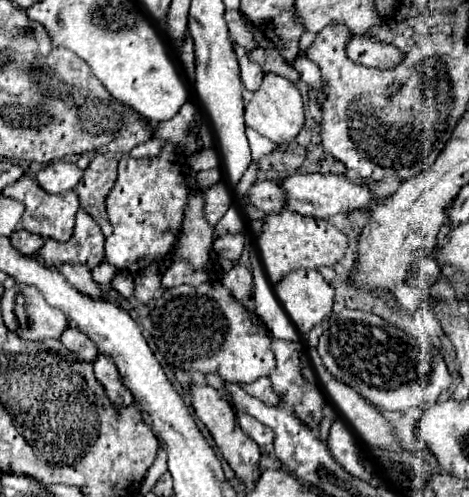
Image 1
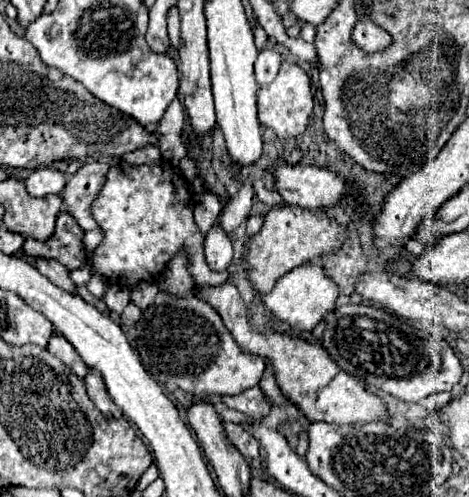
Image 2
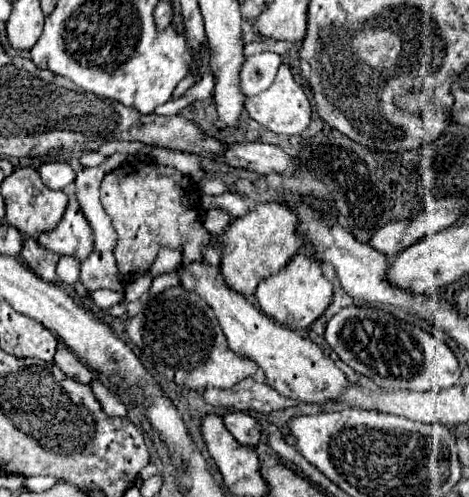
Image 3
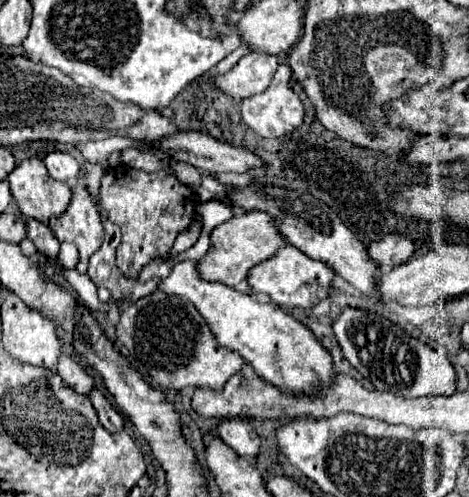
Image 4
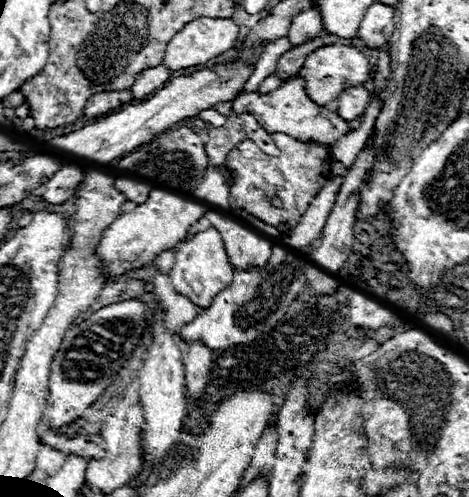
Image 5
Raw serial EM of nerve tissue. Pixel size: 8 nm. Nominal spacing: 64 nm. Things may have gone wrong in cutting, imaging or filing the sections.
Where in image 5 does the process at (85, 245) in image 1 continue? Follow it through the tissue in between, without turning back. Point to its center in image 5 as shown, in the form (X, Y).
(287, 110)

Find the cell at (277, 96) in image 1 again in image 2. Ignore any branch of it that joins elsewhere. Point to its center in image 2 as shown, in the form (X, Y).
(286, 105)

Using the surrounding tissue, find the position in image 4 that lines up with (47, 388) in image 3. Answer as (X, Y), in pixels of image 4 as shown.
(48, 396)

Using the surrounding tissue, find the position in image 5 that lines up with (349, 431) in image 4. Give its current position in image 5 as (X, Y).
(33, 295)

